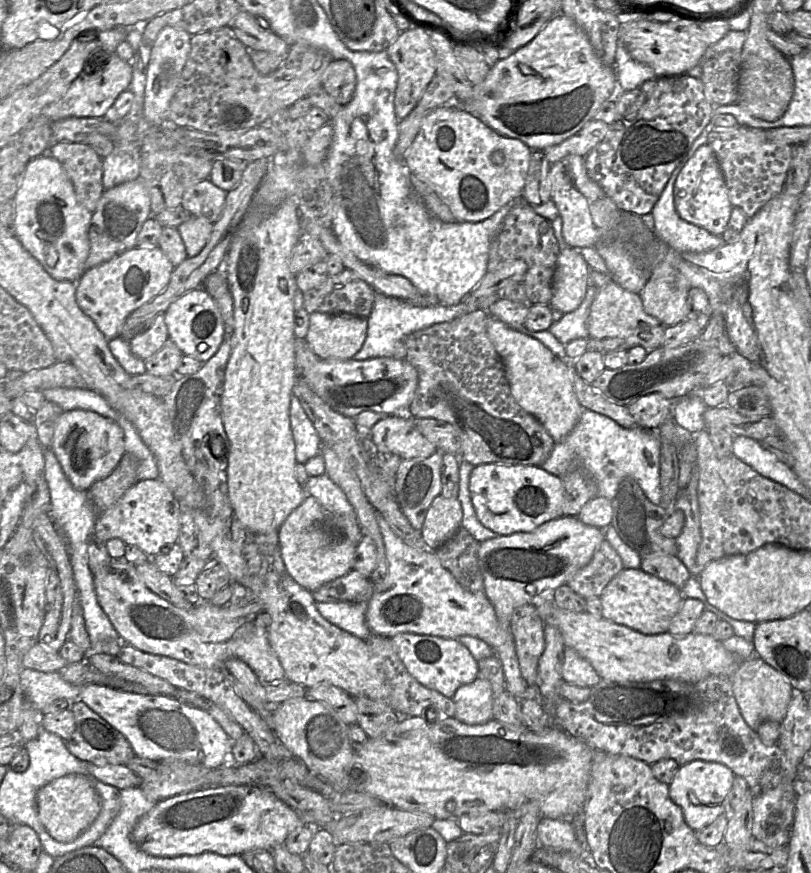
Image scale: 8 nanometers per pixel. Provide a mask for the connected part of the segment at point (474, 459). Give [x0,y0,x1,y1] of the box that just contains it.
[404,310,555,467]

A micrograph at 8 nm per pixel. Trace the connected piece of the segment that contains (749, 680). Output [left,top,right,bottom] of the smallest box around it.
[731,654,793,731]

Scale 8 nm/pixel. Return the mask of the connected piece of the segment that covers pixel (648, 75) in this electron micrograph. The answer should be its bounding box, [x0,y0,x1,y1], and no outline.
[615,40,658,91]

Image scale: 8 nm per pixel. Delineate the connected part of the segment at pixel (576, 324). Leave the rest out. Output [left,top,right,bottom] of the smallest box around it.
[548,286,597,345]

